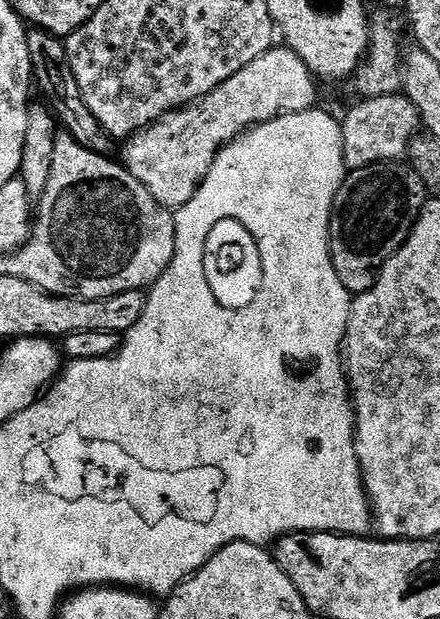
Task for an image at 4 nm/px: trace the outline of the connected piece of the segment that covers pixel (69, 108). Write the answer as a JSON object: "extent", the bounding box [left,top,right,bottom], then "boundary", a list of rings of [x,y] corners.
{"extent":[26,27,113,154],"boundary":[[[29,27],[26,34],[26,46],[30,50],[30,66],[35,87],[40,87],[47,107],[62,125],[63,131],[74,137],[82,146],[86,146],[86,150],[101,154],[111,153],[113,141],[108,133],[102,130],[102,126],[94,118],[94,114],[90,114],[86,102],[78,90],[78,82],[70,70],[67,43],[61,37],[50,34],[46,30]]]}

